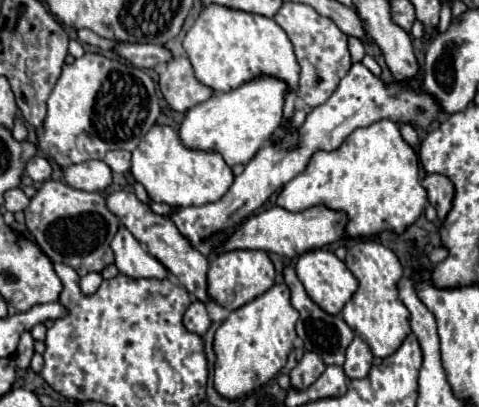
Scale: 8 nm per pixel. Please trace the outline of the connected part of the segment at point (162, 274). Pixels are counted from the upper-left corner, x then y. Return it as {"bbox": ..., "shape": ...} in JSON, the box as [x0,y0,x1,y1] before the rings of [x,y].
{"bbox":[111,227,169,281],"shape":[[[125,227],[117,231],[117,237],[111,241],[111,249],[115,253],[115,267],[119,273],[131,279],[163,281],[169,277],[169,271],[155,257],[151,257]]]}

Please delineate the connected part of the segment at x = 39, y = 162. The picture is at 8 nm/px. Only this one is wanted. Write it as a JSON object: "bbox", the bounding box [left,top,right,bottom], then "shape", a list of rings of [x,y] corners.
{"bbox":[25,155,51,183],"shape":[[[35,155],[33,159],[29,159],[25,171],[27,171],[27,175],[29,175],[33,181],[37,181],[37,183],[43,183],[43,181],[47,181],[47,179],[51,177],[51,165],[49,165],[49,161],[47,161],[45,157],[41,157],[41,155]]]}

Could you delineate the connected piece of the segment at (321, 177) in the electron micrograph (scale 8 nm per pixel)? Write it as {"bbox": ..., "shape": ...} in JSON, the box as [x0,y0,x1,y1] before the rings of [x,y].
{"bbox":[277,119,427,235],"shape":[[[381,119],[367,129],[355,129],[345,143],[335,151],[317,151],[303,173],[289,181],[277,197],[277,205],[287,211],[303,211],[313,205],[325,205],[331,209],[343,209],[349,215],[347,235],[371,235],[385,229],[403,231],[413,225],[427,205],[427,193],[419,181],[419,159],[413,147],[401,137],[399,125],[389,119]]]}

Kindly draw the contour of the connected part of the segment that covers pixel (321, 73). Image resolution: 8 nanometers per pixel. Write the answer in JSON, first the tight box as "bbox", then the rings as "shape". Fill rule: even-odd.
{"bbox":[273,3,351,109],"shape":[[[283,3],[273,19],[293,43],[295,57],[301,67],[299,97],[311,109],[323,105],[351,69],[351,53],[347,47],[349,37],[329,17],[319,15],[311,5],[305,3]]]}

